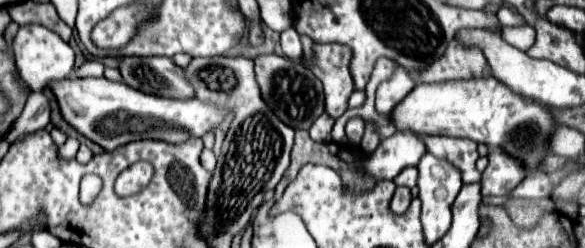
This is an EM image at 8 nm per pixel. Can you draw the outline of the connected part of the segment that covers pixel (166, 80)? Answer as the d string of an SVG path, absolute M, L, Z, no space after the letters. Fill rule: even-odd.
M124 57L120 73L126 85L148 95L170 99L196 97L192 85L184 79L184 69L168 57Z

